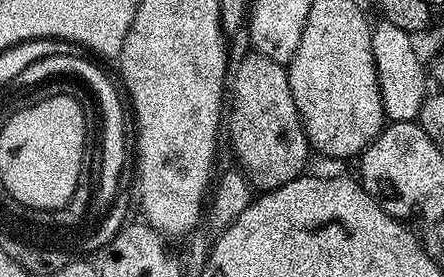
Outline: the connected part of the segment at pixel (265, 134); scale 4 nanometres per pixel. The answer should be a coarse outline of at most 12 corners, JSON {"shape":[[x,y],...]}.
{"shape":[[234,64],[234,162],[276,191],[308,170],[311,144],[284,64]]}

